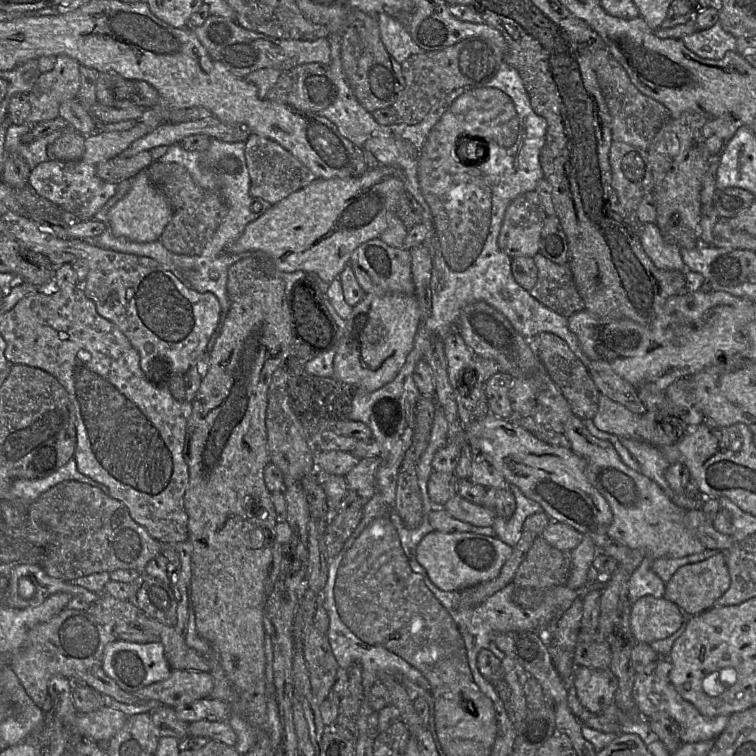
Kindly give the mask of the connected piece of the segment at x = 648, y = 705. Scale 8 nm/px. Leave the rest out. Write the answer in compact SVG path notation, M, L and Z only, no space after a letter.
M664 658L651 673L636 674L632 697L638 713L645 719L672 719L679 726L682 743L701 742L716 739L726 728L730 716L703 716L695 706L684 700L669 679L671 663Z

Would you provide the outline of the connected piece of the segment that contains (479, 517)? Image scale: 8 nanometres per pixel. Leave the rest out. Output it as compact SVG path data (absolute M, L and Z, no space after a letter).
M459 494L450 498L443 506L453 518L478 527L489 527L494 523L496 514L484 505L474 504Z

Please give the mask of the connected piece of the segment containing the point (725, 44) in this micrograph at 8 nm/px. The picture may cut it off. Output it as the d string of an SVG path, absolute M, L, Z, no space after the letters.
M717 22L711 28L684 36L681 41L691 52L704 59L722 59L728 51L736 51L736 39Z

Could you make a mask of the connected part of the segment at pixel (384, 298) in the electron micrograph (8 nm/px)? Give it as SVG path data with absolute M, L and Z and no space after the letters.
M365 294L345 322L345 330L334 357L333 377L355 389L374 391L391 382L399 373L413 349L420 325L420 310L414 294Z

